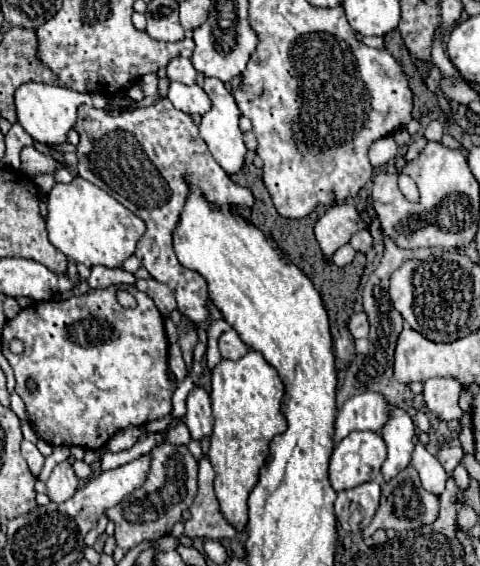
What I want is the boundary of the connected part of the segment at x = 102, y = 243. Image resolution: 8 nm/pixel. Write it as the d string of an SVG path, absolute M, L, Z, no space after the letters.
M74 177L74 181L68 185L56 183L48 193L46 227L50 243L70 261L82 263L86 267L120 267L130 255L134 255L136 243L146 231L146 225L140 217L82 177Z

